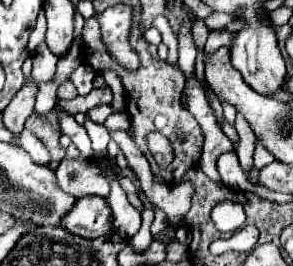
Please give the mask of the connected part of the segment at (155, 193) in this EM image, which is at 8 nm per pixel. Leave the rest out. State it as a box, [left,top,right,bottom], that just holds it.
[111,131,193,233]

